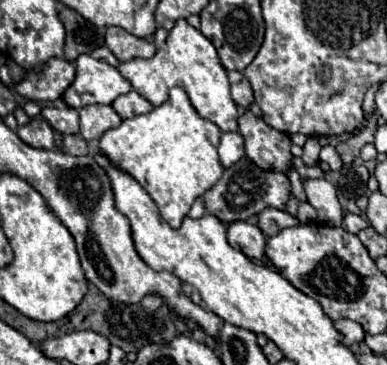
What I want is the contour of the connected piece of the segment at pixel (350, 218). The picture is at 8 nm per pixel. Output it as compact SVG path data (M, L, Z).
M346 212L344 222L342 222L342 228L344 228L344 230L348 230L350 234L358 234L360 230L364 230L364 228L366 228L366 220L364 220L362 216L358 216L358 214Z

